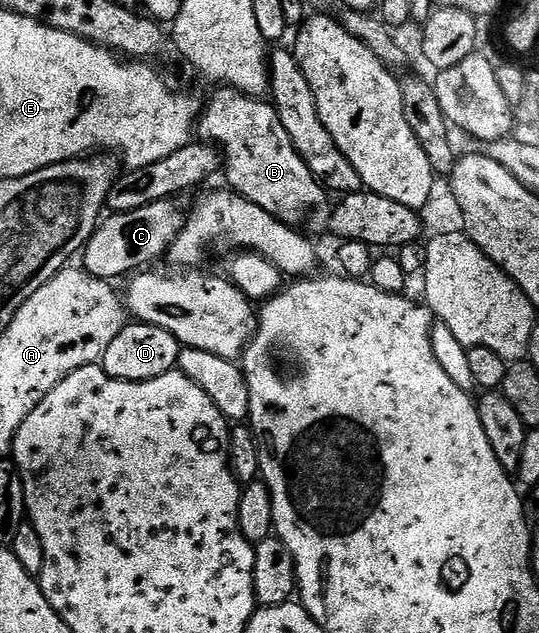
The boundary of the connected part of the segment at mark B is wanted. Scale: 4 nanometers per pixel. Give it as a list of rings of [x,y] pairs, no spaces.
[[[233,88],[215,90],[218,91],[214,94],[214,106],[208,107],[207,110],[205,107],[204,113],[197,119],[196,134],[201,141],[212,142],[221,149],[227,182],[225,185],[244,200],[264,208],[264,212],[287,224],[298,224],[305,214],[320,209],[326,202],[328,191],[321,182],[316,180],[316,176],[312,176],[300,152],[296,152],[284,124],[280,124],[280,116],[273,105],[261,97],[241,94],[239,90]]]

